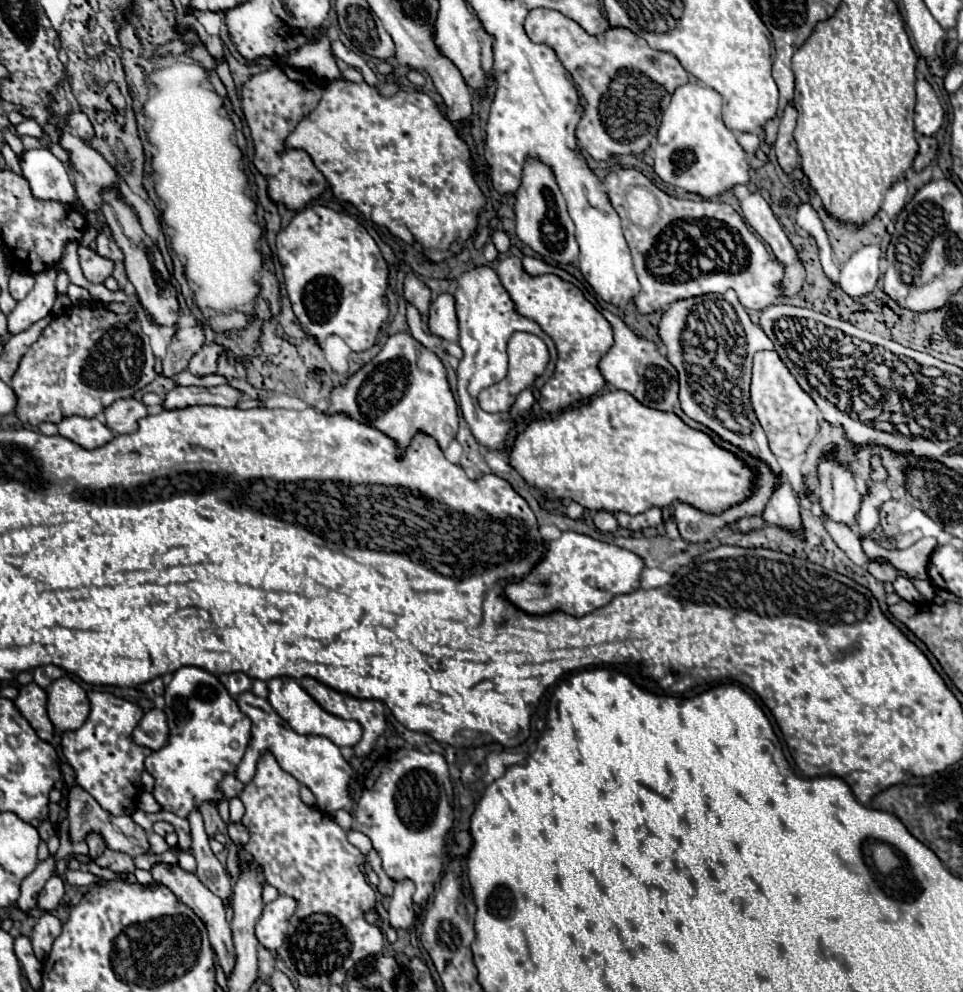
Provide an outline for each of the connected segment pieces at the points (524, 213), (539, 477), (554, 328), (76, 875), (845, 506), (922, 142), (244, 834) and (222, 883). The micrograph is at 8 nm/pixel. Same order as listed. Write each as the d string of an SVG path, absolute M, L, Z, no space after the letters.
M532 157L526 159L522 169L522 183L514 193L514 215L516 215L516 235L528 247L532 247L542 259L564 267L578 257L574 223L566 211L566 201L546 163Z
M608 391L594 397L580 409L570 409L554 419L532 421L526 431L516 437L510 453L510 465L524 477L528 485L540 487L548 497L572 499L590 511L624 511L628 515L644 513L652 507L668 507L676 501L692 505L698 511L718 515L738 503L750 499L756 471L748 467L732 451L718 447L710 435L688 427L672 411L658 411L638 403L626 391Z
M514 257L514 261L500 261L496 275L508 291L516 311L526 319L536 321L542 331L556 343L558 365L554 375L540 389L538 403L542 411L556 415L574 403L598 395L606 385L598 369L598 361L614 345L612 325L602 317L602 313L582 295L576 285L560 279L558 275L526 275L518 257Z
M66 869L64 877L66 877L66 881L68 881L70 885L78 885L78 887L90 887L92 883L102 883L102 879L98 879L98 877L92 875L90 871L80 871L80 869L76 869L76 871Z
M822 459L818 467L820 477L820 503L824 515L848 527L856 525L856 513L862 499L856 491L854 475L834 459Z
M918 135L916 141L918 141L918 153L914 157L912 169L914 171L922 171L934 159L938 145L936 145L936 139L934 137L926 137L926 135Z
M230 823L228 824L227 830L235 844L243 846L249 841L249 830L242 823Z
M190 811L190 815L186 817L190 823L190 833L192 833L192 849L194 849L194 857L198 861L198 879L218 897L222 897L224 903L230 901L232 889L230 889L230 881L226 875L224 865L216 859L216 855L210 849L208 843L208 835L204 831L204 823L202 823L202 815L198 811Z

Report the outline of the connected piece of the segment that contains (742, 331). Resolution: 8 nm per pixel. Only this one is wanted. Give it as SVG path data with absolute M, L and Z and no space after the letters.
M726 291L724 295L700 295L686 301L676 301L662 315L658 329L668 349L666 353L668 361L680 373L682 411L694 421L718 433L728 443L738 445L746 453L764 459L774 471L780 473L778 491L772 495L770 503L766 505L762 519L768 525L788 529L792 533L802 533L798 499L792 495L786 475L782 473L772 451L768 449L764 429L760 427L750 403L752 357L760 349L774 349L774 343L766 337L762 329L758 329L750 321L746 309L740 305L734 291Z

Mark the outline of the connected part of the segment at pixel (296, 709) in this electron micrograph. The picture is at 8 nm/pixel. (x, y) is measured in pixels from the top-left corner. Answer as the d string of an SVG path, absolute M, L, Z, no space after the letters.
M276 677L272 681L268 681L268 701L274 707L274 711L296 731L302 735L322 735L328 737L330 741L334 741L338 747L354 747L360 737L362 737L362 727L358 721L346 721L342 717L336 717L328 711L324 711L304 689L302 685L292 679L292 677Z

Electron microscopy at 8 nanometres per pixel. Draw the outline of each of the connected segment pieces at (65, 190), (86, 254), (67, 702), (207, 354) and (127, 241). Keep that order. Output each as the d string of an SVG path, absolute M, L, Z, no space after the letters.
M30 149L20 157L22 173L30 183L30 191L36 199L76 203L76 191L70 183L70 175L62 161L58 161L48 149Z
M78 245L78 257L80 257L84 277L94 279L94 283L104 283L104 279L110 277L114 271L114 261L98 255L92 247Z
M70 677L56 679L48 687L48 715L58 731L82 727L88 713L90 701L86 691Z
M204 343L200 347L198 353L192 355L190 359L190 371L194 375L208 375L208 373L216 373L216 365L218 365L218 357L224 353L224 347L220 343Z
M102 191L102 197L104 197L102 213L106 217L106 223L108 223L110 231L112 231L112 235L114 235L114 241L124 251L126 275L128 275L130 283L136 287L140 305L150 315L152 323L156 323L160 327L174 327L178 323L180 309L178 309L176 289L170 283L170 273L168 273L168 269L164 265L164 259L160 255L158 245L144 233L136 213L124 203L124 199L116 191Z

